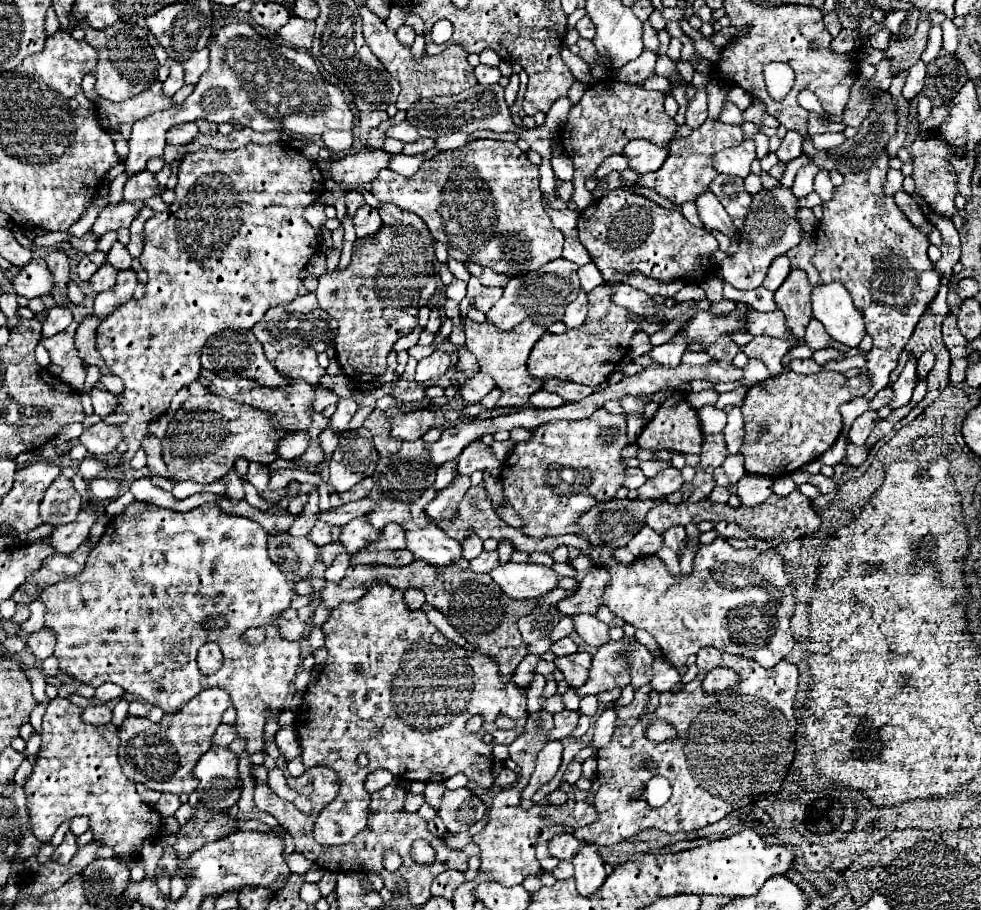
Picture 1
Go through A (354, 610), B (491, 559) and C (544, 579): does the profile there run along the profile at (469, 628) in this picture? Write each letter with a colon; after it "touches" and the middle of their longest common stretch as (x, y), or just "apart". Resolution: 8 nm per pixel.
A: touches (367, 590)
B: touches (478, 572)
C: touches (506, 593)

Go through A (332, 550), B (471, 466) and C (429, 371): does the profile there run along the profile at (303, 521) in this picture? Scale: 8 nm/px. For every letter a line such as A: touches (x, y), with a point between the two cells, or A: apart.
A: apart
B: apart
C: apart

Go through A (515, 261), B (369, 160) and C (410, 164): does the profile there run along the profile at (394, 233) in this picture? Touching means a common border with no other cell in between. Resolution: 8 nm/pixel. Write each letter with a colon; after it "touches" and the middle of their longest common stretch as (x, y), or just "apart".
A: touches (412, 212)
B: apart
C: apart

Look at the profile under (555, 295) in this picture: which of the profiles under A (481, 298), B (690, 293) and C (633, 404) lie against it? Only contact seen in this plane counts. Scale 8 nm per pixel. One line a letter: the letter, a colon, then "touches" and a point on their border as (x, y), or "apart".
A: touches (496, 301)
B: apart
C: apart

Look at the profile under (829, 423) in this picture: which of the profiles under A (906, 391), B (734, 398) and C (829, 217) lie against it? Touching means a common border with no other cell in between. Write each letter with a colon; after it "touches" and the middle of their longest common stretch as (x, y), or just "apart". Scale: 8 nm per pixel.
A: apart
B: touches (744, 397)
C: touches (869, 378)

